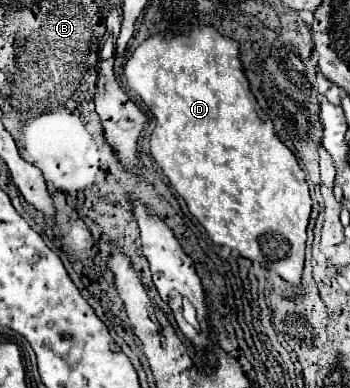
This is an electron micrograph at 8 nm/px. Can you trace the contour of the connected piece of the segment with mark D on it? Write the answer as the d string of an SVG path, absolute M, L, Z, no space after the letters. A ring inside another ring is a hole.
M199 25L193 27L189 33L179 33L173 35L171 39L165 39L163 35L155 33L151 35L147 41L143 41L135 53L131 55L131 59L125 65L125 83L127 89L133 91L135 95L141 97L141 101L145 103L145 107L153 113L155 117L155 129L149 135L149 147L151 147L151 157L155 159L155 163L161 167L163 175L171 181L171 185L175 187L175 191L185 199L187 209L197 217L197 221L205 227L205 231L209 233L209 237L213 239L213 243L217 245L227 245L235 251L239 251L241 257L247 257L251 261L259 261L263 263L263 267L273 269L277 275L281 275L285 281L299 285L301 281L301 273L303 273L303 257L305 257L305 229L309 223L309 213L311 213L311 197L309 197L309 187L305 183L305 173L297 163L297 157L279 141L279 137L275 135L273 129L273 121L263 113L263 109L259 107L257 99L253 97L247 77L243 73L243 65L239 59L239 43L221 35L215 27L211 25Z

